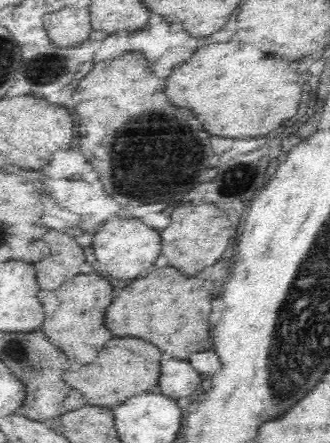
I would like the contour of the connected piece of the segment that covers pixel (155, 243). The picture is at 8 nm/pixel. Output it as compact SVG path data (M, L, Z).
M116 216L104 221L101 227L102 229L94 234L90 243L92 252L100 265L103 264L105 272L109 272L119 280L139 278L141 272L153 266L161 254L161 234L139 221L137 217Z

